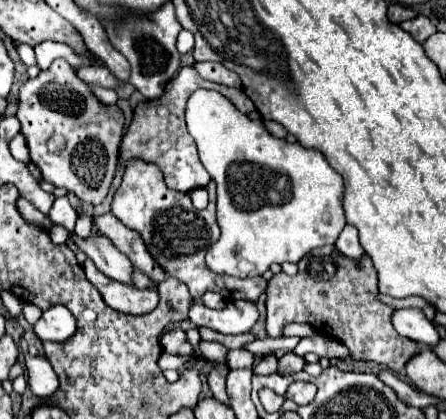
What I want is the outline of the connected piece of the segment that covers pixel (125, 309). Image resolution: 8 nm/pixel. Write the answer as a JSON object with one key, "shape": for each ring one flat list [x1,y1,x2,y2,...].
{"shape":[[87,259,83,263,83,271,85,271,85,277,97,287,103,301,121,313,145,315,145,313,151,313,159,303,157,289,153,289,153,287,137,289,135,285,117,283,117,281,109,279,107,275,103,275,91,259]]}

